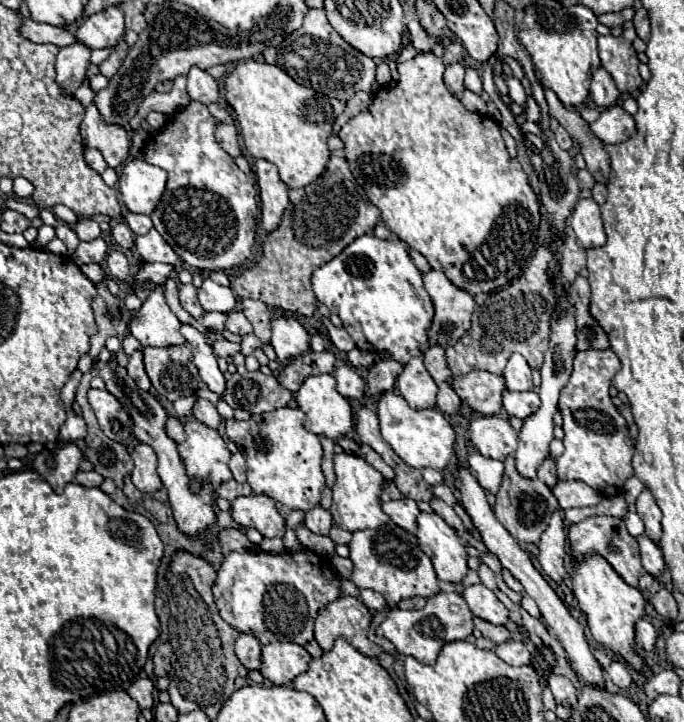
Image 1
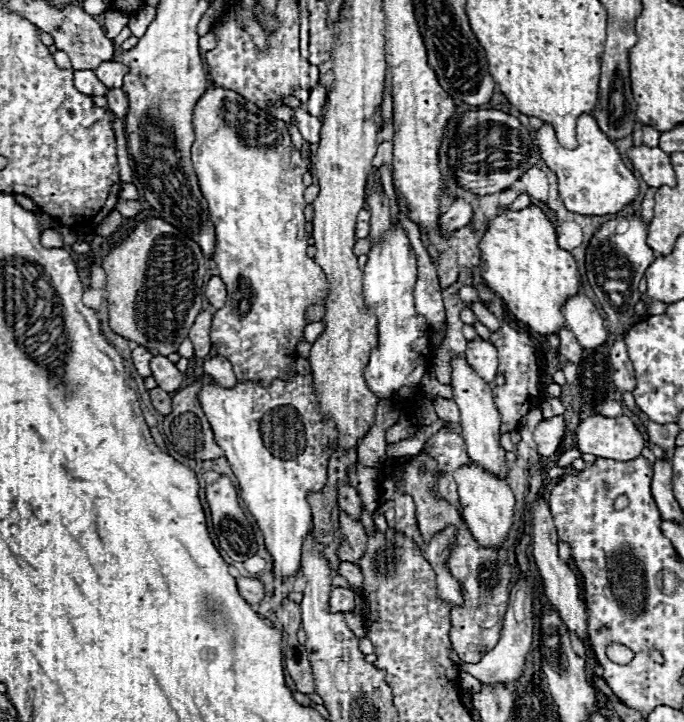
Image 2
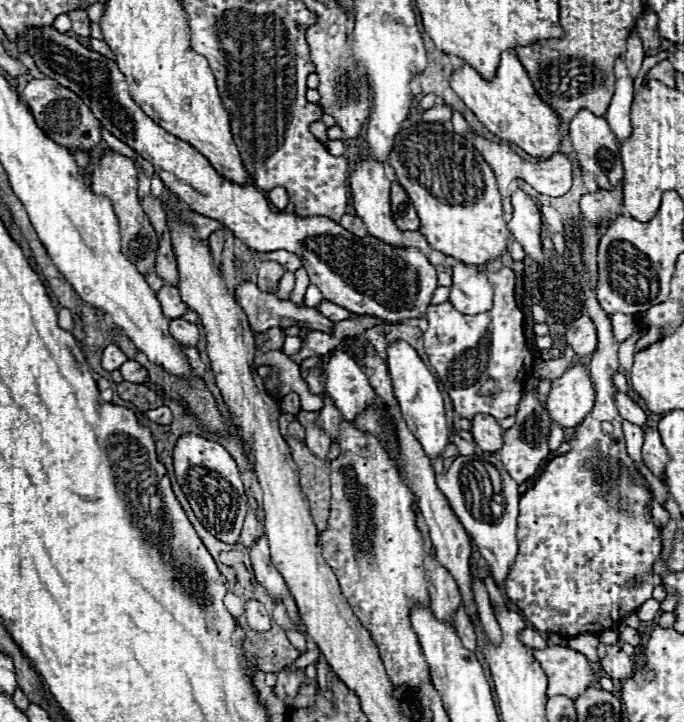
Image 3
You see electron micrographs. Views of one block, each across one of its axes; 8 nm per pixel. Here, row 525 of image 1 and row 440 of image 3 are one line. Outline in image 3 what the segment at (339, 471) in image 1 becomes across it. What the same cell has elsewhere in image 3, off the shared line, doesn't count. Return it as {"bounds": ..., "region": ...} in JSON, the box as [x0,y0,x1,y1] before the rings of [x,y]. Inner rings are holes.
{"bounds":[320,420,430,688],"region":[[[342,420],[340,436],[336,442],[340,444],[342,452],[336,460],[332,460],[332,510],[328,530],[320,534],[320,542],[324,546],[322,554],[336,572],[342,592],[350,602],[354,614],[358,616],[362,626],[370,630],[392,684],[406,684],[410,688],[418,688],[422,682],[430,680],[430,674],[416,632],[410,624],[410,606],[416,602],[428,606],[430,596],[426,586],[426,572],[422,566],[424,544],[416,526],[416,514],[412,510],[414,496],[400,478],[394,460],[390,458],[388,450],[384,448],[384,442],[378,436],[358,430],[354,422]]]}

